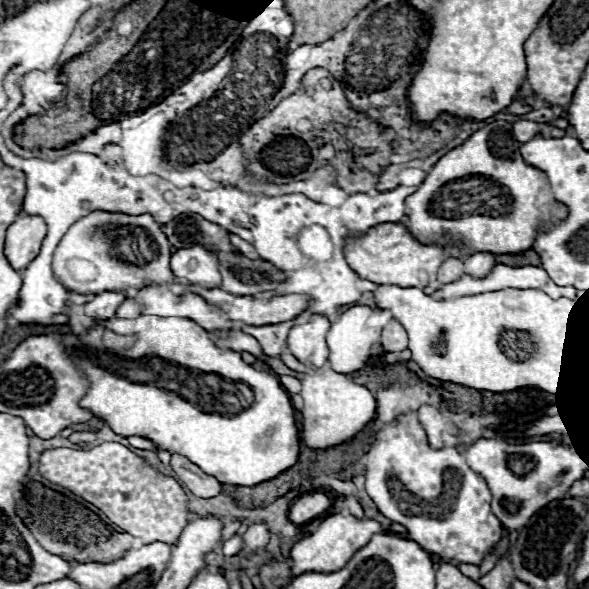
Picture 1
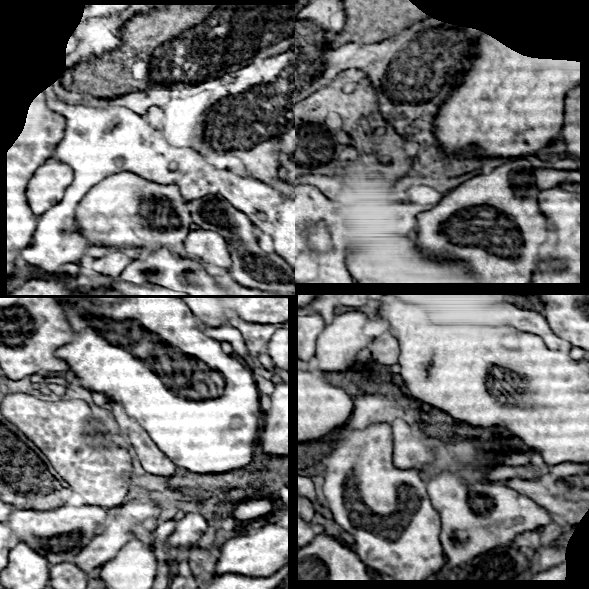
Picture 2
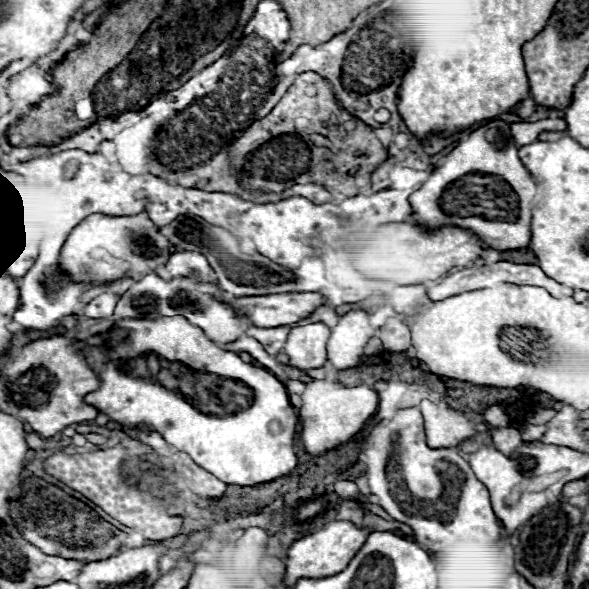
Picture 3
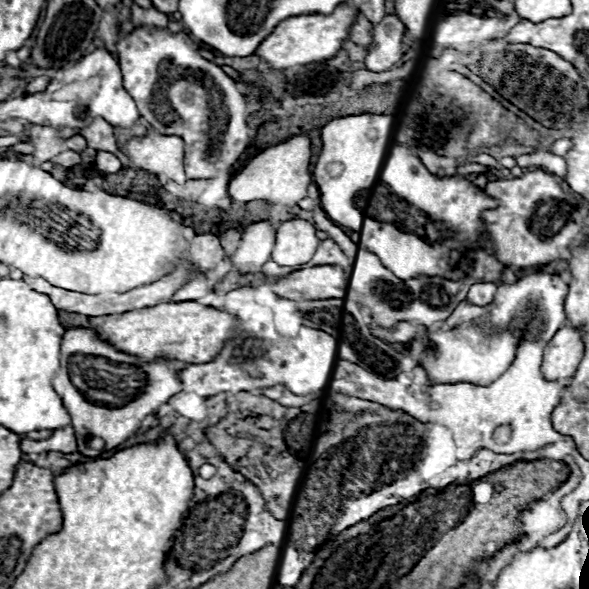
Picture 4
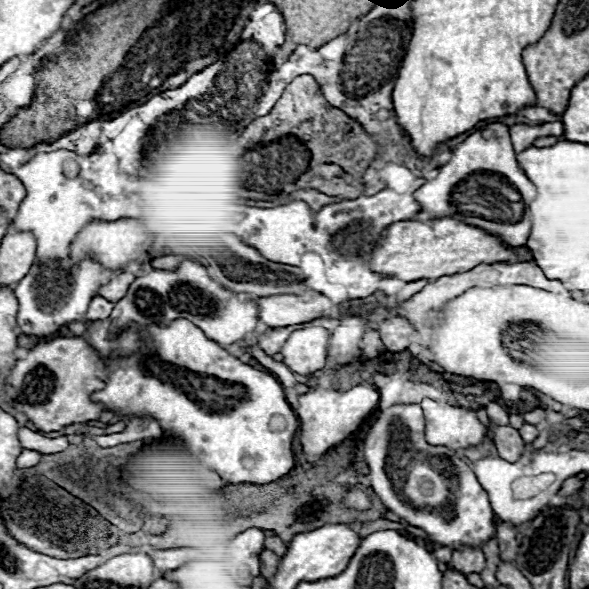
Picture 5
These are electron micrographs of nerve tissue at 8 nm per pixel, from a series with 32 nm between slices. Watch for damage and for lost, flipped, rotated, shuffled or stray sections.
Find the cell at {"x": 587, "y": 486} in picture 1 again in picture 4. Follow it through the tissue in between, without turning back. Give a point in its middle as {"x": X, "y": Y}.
{"x": 34, "y": 84}

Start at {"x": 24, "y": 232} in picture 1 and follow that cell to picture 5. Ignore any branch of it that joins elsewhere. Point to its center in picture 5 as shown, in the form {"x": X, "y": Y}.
{"x": 17, "y": 252}

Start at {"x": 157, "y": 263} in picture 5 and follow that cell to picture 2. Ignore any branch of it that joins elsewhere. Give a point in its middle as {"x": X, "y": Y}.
{"x": 212, "y": 248}

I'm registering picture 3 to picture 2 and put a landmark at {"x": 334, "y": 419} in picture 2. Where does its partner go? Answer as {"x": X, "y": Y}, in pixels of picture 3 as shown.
{"x": 361, "y": 417}

